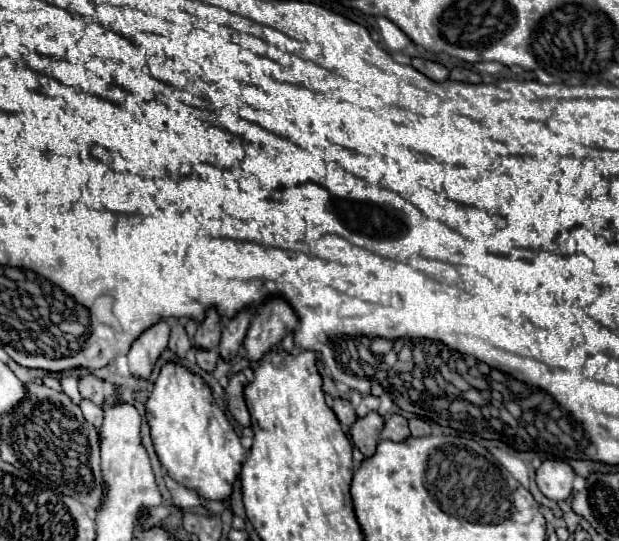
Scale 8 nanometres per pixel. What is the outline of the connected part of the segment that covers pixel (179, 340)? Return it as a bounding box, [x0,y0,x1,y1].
[169,322,191,356]

